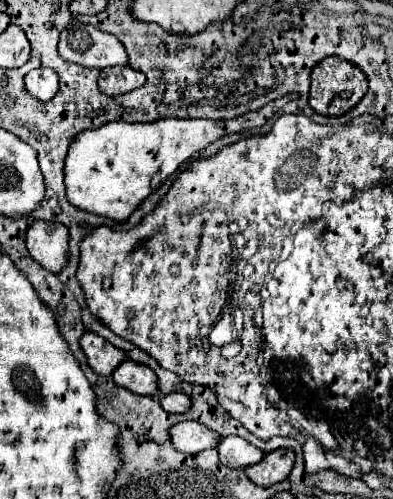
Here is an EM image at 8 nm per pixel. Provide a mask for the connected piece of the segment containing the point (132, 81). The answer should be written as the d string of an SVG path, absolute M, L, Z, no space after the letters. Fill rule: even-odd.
M131 66L103 68L99 76L99 90L107 96L121 96L145 84L145 76Z

